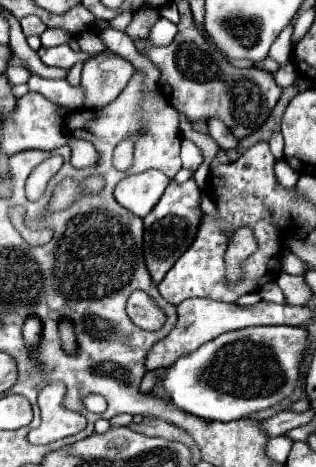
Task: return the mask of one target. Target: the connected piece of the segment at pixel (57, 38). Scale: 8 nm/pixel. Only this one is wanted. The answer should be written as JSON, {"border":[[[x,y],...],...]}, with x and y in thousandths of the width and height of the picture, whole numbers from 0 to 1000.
{"border":[[[152,60],[127,84],[133,101],[168,101],[212,94],[228,84],[228,75],[190,60]]]}

